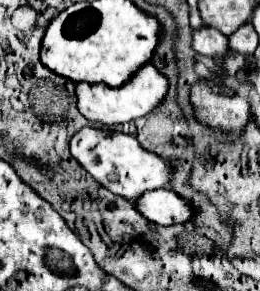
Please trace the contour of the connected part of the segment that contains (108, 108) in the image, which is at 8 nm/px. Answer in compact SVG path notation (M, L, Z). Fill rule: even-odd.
M145 64L129 82L117 88L111 88L105 84L79 82L77 84L77 106L79 106L79 112L91 122L101 122L107 126L123 124L123 122L131 122L131 120L143 118L149 112L153 112L165 100L167 90L169 90L167 76L161 74L153 64Z

